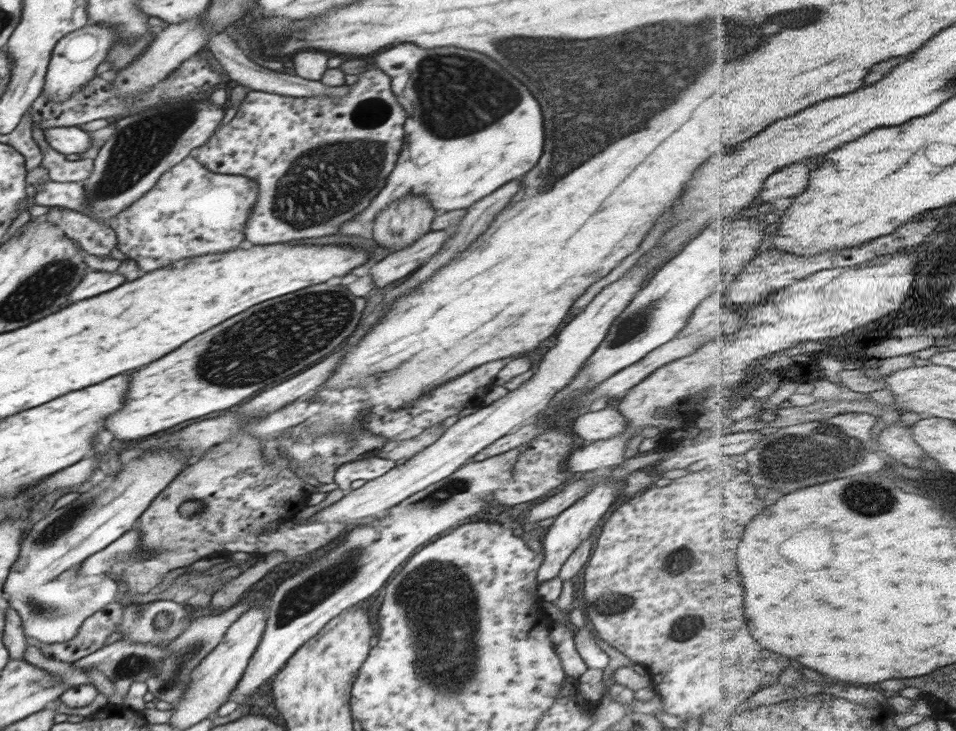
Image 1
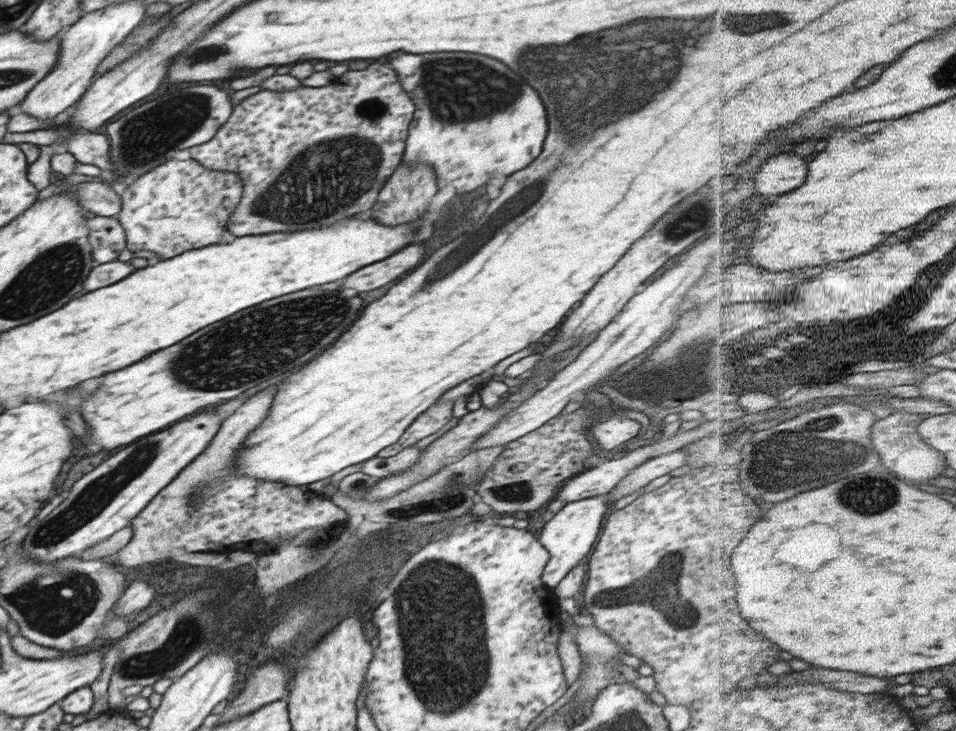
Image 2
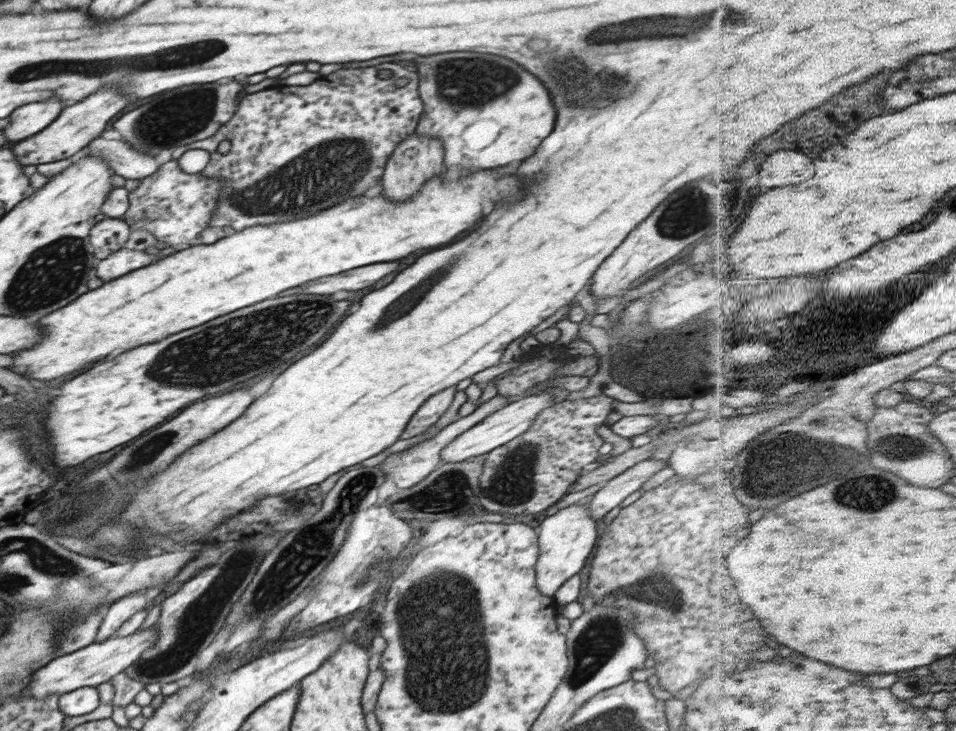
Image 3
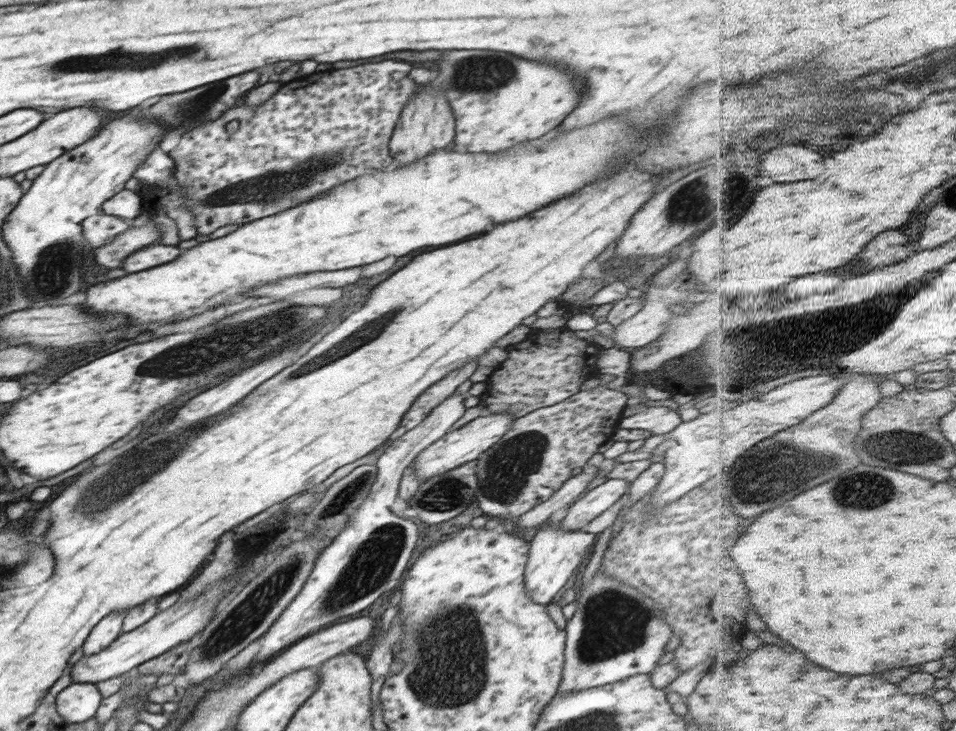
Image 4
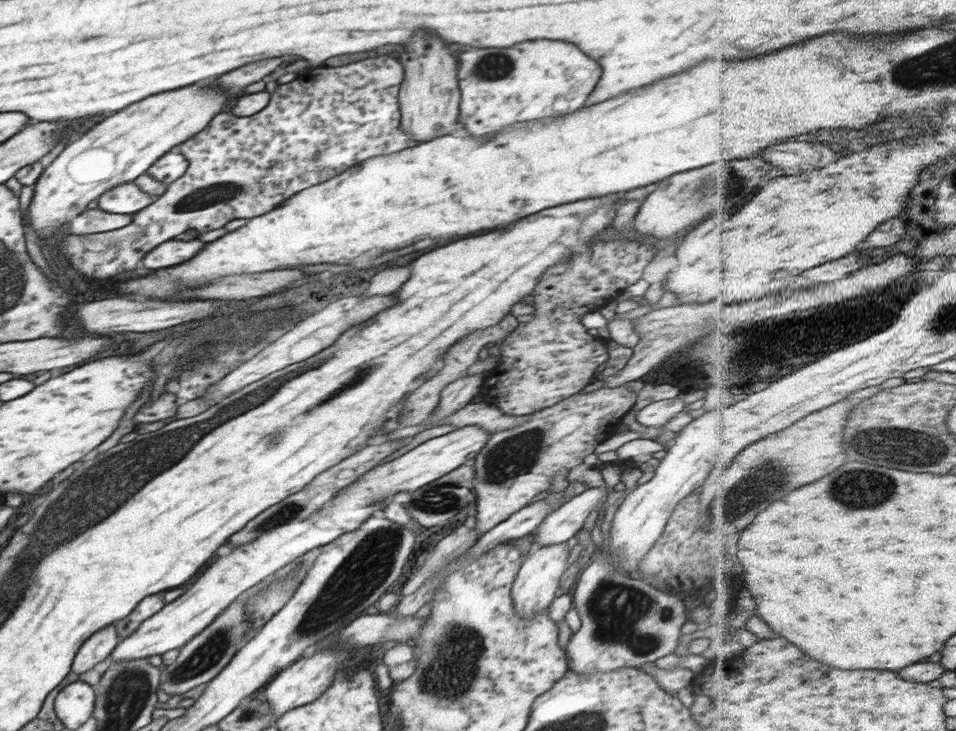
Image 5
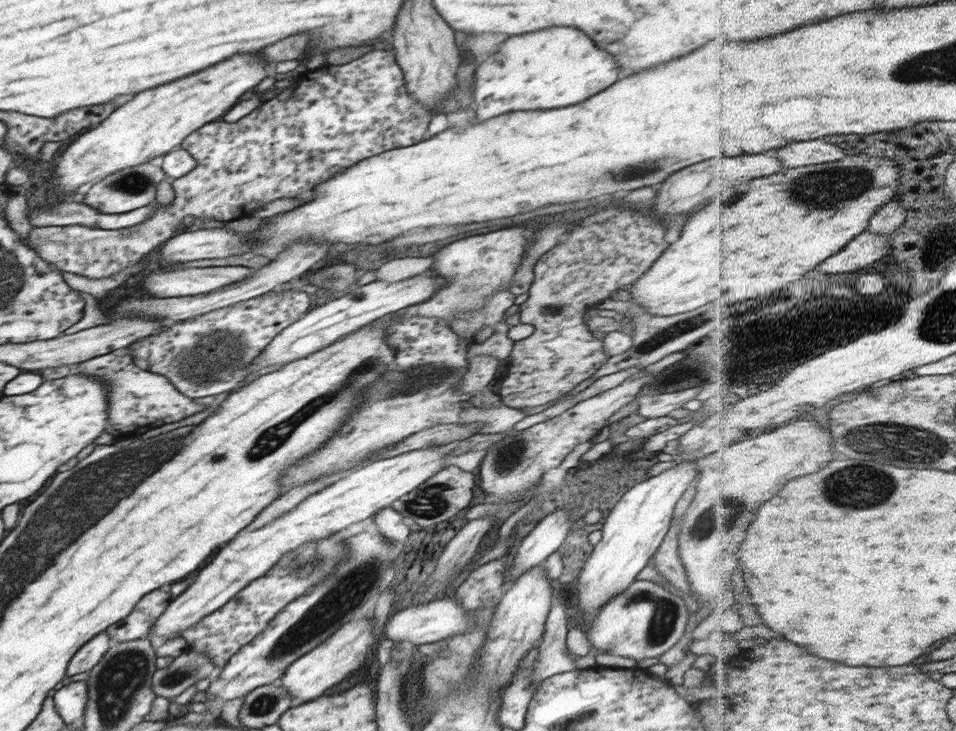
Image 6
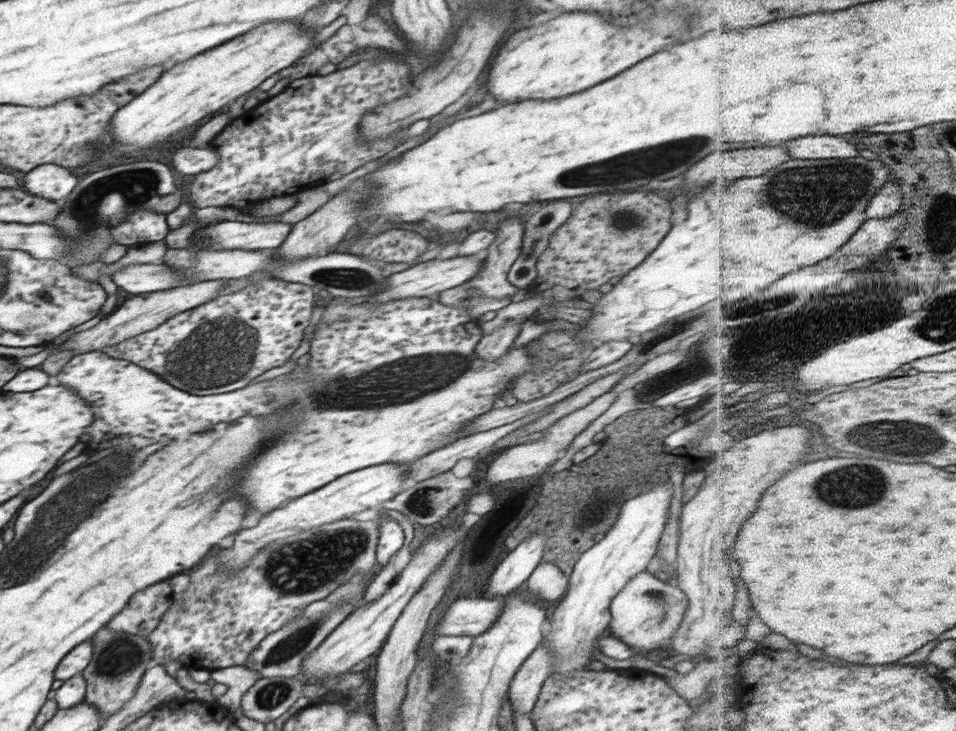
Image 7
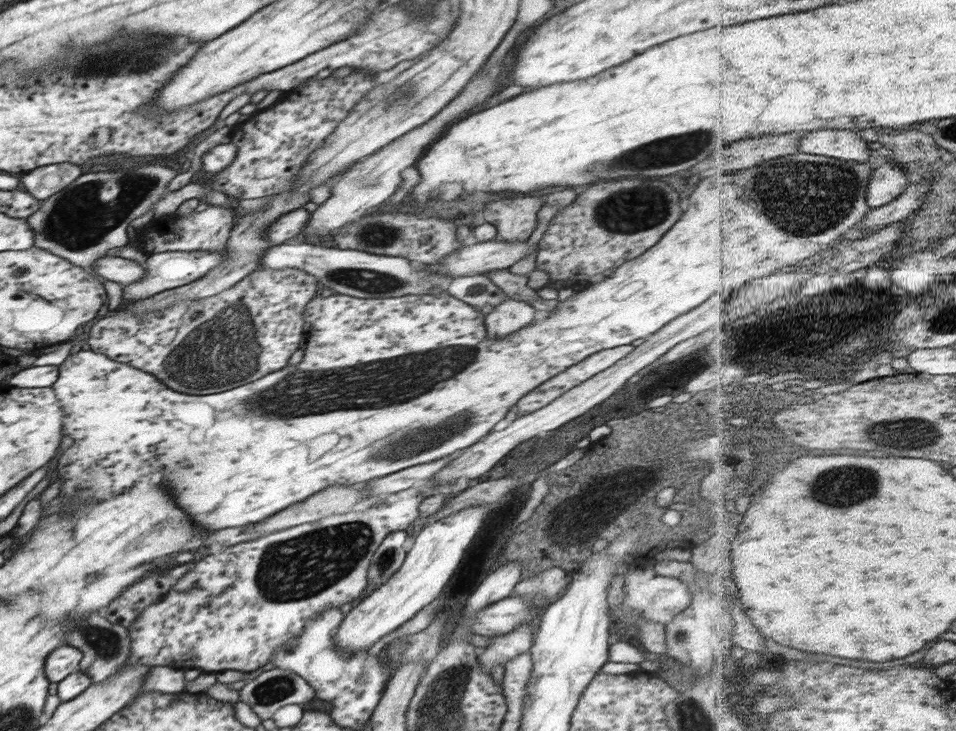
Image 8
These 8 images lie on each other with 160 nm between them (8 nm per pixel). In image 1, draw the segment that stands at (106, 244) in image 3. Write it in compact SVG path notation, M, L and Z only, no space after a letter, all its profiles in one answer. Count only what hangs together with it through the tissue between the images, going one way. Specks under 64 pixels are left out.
M50 207L45 219L76 240L90 256L112 258L110 252L117 248L115 230L106 221L62 207Z

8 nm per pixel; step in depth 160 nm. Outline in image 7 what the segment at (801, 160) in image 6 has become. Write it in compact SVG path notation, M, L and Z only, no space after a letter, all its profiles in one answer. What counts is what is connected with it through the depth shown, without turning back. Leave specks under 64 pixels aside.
M843 135L806 136L789 140L786 145L793 157L802 158L802 160L812 160L812 158L844 159L860 156L858 146L852 144Z

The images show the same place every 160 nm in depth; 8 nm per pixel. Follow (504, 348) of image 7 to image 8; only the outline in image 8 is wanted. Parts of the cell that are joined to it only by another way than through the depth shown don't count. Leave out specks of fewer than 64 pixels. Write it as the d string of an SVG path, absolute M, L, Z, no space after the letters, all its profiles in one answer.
M506 296L506 301L494 306L494 309L486 315L486 332L490 338L508 336L528 326L534 320L534 314L536 310L528 306L528 303Z

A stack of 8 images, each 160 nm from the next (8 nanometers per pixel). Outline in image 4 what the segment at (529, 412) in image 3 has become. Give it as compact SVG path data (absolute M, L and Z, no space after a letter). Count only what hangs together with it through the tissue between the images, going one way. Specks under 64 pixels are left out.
M485 412L482 416L468 422L463 427L447 432L440 440L422 449L422 452L415 456L410 465L414 467L421 482L424 482L433 476L447 473L454 467L462 466L471 460L477 460L479 455L494 446L509 431L510 425L513 424L515 419L515 416L510 412Z

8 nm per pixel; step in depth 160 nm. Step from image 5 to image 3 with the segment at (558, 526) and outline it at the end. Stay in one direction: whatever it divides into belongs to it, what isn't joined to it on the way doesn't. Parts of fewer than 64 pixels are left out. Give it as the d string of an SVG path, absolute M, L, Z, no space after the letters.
M658 459L642 460L608 480L600 491L586 500L592 518L595 521L602 519L612 508L616 508L623 500L626 500L629 494L636 492L656 472L660 472L668 464L668 461Z

